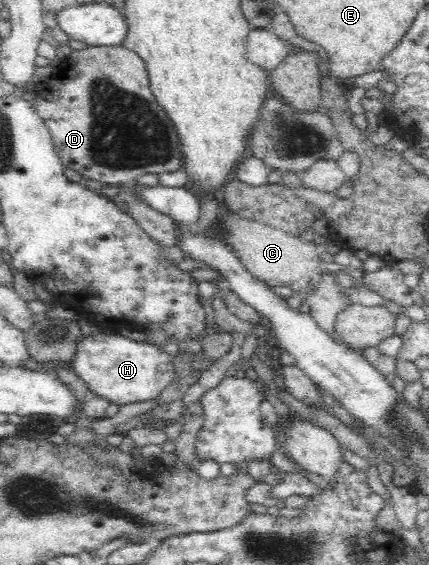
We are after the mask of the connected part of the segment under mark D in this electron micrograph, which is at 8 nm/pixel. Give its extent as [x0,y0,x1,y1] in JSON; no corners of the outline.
[28,44,182,186]

